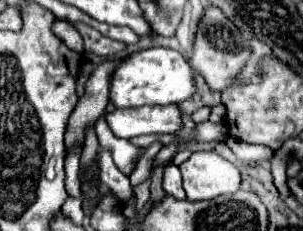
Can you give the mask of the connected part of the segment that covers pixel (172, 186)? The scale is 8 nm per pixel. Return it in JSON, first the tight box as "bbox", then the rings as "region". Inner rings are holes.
{"bbox":[162,164,186,200],"region":[[[168,164],[164,168],[164,182],[162,182],[162,186],[164,186],[164,192],[170,194],[170,196],[174,196],[176,200],[184,200],[186,198],[186,192],[182,188],[182,176],[180,176],[178,166]]]}

